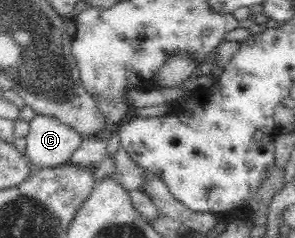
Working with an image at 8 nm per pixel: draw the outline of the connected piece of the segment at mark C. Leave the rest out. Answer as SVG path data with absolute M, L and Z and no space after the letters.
M39 114L29 121L26 156L38 169L70 161L84 137L71 126L49 114Z

